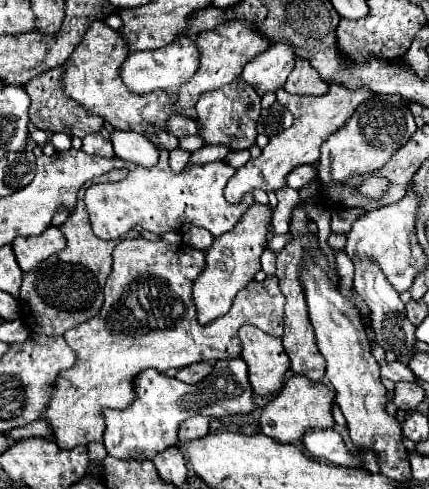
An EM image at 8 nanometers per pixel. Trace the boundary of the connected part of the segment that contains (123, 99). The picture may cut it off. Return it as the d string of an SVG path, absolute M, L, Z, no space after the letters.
M101 20L91 22L79 46L65 62L65 74L61 82L63 92L75 102L79 102L87 112L101 116L105 122L113 124L119 130L133 130L137 134L167 130L165 122L173 114L171 98L165 96L163 90L145 96L129 92L119 78L119 66L123 64L125 58L127 58L125 40L115 30L111 30L105 22Z

